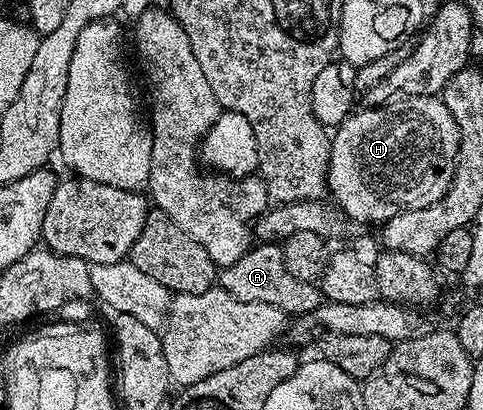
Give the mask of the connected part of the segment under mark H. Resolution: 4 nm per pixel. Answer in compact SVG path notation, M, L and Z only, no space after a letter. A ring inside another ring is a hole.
M430 94L403 96L390 104L367 108L364 114L352 112L338 126L339 131L334 131L331 139L327 188L330 197L335 197L334 205L352 222L382 224L403 210L429 208L437 204L437 200L441 200L451 187L459 156L459 135L450 112L438 97Z

